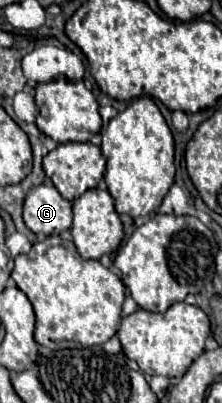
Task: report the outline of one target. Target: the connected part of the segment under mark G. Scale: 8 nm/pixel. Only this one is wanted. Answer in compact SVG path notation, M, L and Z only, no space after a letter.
M40 184L26 196L24 222L34 234L60 234L72 224L72 204L54 186Z

